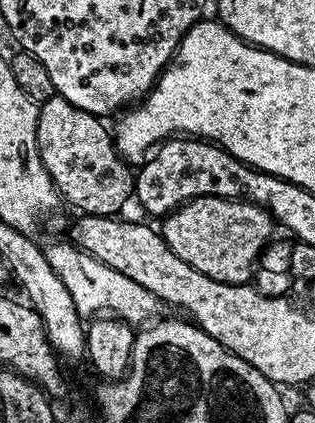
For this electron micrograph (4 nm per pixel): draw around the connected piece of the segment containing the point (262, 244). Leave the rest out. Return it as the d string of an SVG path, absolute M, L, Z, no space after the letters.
M197 196L193 200L187 200L180 208L165 216L159 224L159 231L167 246L175 254L179 254L179 258L183 258L187 266L195 266L195 270L224 284L247 284L254 279L254 271L262 252L274 239L273 228L275 229L275 221L264 208L240 198L223 196Z

